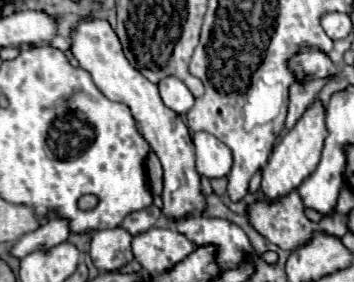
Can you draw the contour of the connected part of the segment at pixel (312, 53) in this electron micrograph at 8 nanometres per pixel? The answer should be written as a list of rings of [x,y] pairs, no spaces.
[[[302,46],[302,50],[298,50],[298,54],[294,54],[294,58],[290,58],[288,66],[294,72],[298,82],[306,76],[324,78],[324,76],[338,72],[338,68],[328,58],[328,54],[318,48],[312,48],[312,46]]]

